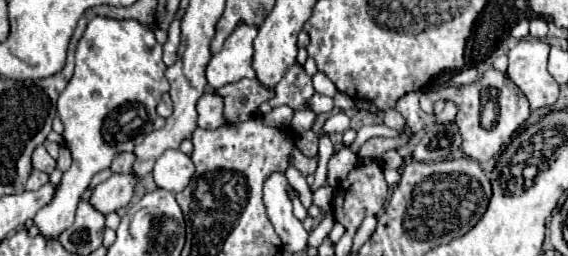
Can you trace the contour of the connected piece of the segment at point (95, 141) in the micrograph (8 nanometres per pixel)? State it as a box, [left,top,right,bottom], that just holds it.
[33,17,169,239]

